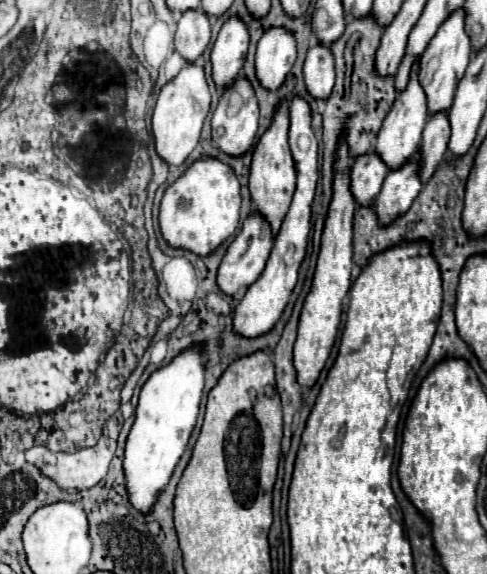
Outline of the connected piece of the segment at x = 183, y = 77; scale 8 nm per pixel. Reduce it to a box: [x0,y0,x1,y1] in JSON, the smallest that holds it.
[152,63,210,165]

